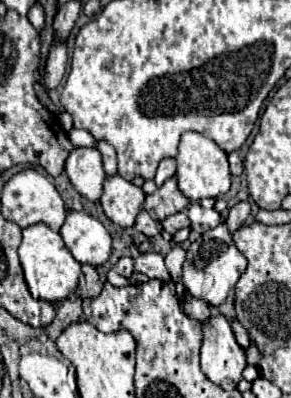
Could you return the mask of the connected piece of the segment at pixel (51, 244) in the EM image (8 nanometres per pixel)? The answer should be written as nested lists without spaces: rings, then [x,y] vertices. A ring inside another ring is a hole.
[[[35,224],[23,230],[23,242],[19,246],[19,258],[25,272],[25,282],[29,286],[29,292],[35,298],[47,300],[47,302],[61,302],[69,294],[75,292],[77,280],[81,276],[81,264],[73,260],[73,254],[69,248],[65,248],[65,242],[61,240],[61,234],[51,230],[45,224]]]

